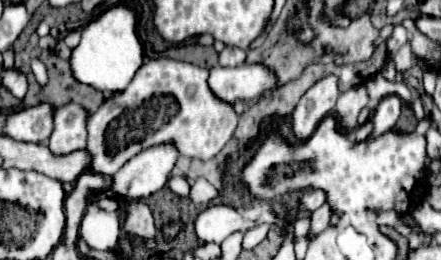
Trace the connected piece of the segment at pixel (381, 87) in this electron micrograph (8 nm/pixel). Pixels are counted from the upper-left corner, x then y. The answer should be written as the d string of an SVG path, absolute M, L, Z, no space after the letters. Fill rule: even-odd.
M375 74L373 78L367 80L367 90L377 100L381 100L381 96L397 94L401 100L405 100L407 104L411 104L411 92L409 92L407 84L403 84L403 82L387 82L381 74Z

